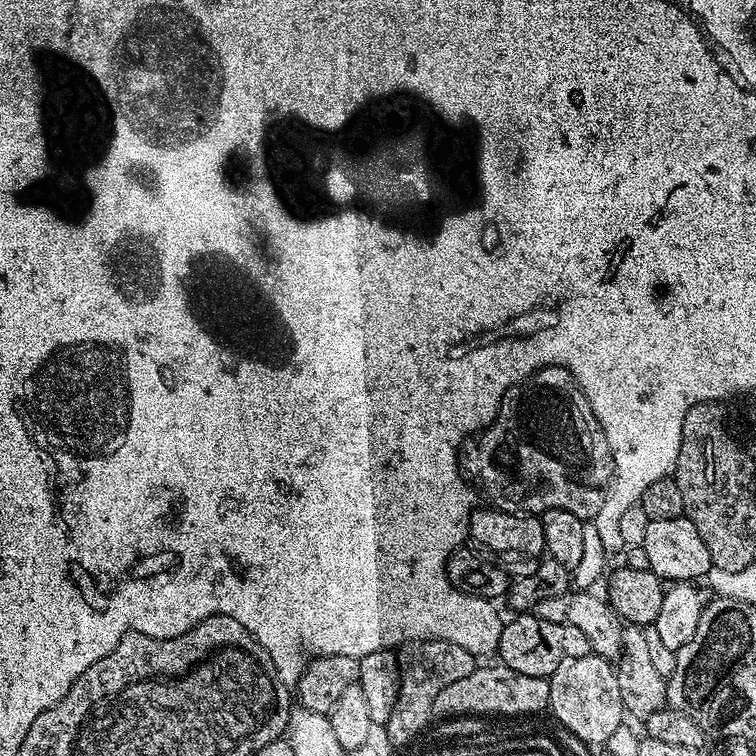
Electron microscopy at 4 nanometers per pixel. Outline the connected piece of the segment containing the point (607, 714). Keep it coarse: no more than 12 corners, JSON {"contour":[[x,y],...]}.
{"contour":[[570,658],[548,708],[587,746],[626,720],[613,661]]}

